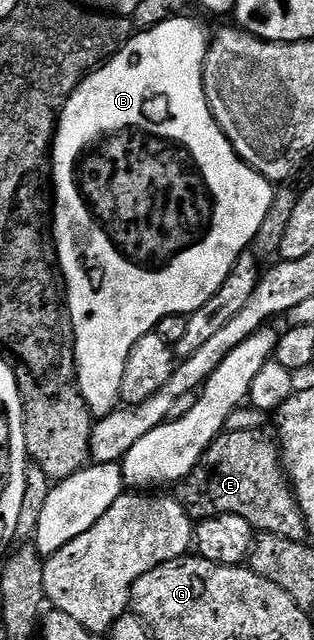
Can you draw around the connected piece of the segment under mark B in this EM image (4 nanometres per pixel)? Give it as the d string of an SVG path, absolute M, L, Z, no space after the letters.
M187 18L170 19L156 27L132 34L116 55L112 55L103 66L84 75L59 115L54 146L49 152L49 179L52 184L59 183L57 250L59 268L65 273L67 308L71 310L71 324L75 330L75 366L81 397L85 397L87 407L95 417L109 415L120 406L125 365L133 345L137 345L141 337L152 334L165 317L192 315L201 309L201 305L205 305L205 301L209 301L209 297L213 297L213 293L217 293L217 289L221 289L225 277L229 277L240 255L254 244L257 229L261 229L261 221L265 221L265 213L269 213L276 192L271 180L244 163L217 125L203 88L203 66L209 46L209 31L207 35L206 29L197 20Z

